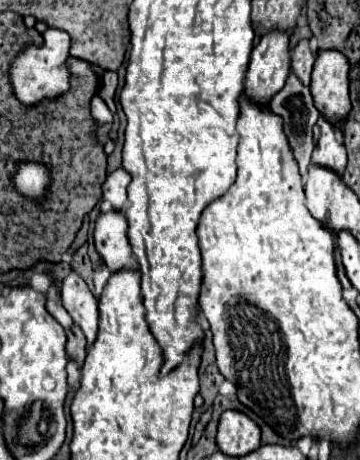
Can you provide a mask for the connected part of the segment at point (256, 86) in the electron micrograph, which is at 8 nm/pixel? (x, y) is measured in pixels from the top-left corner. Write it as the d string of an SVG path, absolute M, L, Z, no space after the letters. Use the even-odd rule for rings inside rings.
M273 29L265 33L251 51L251 61L245 77L245 95L255 103L269 103L271 97L285 85L291 73L289 33Z

